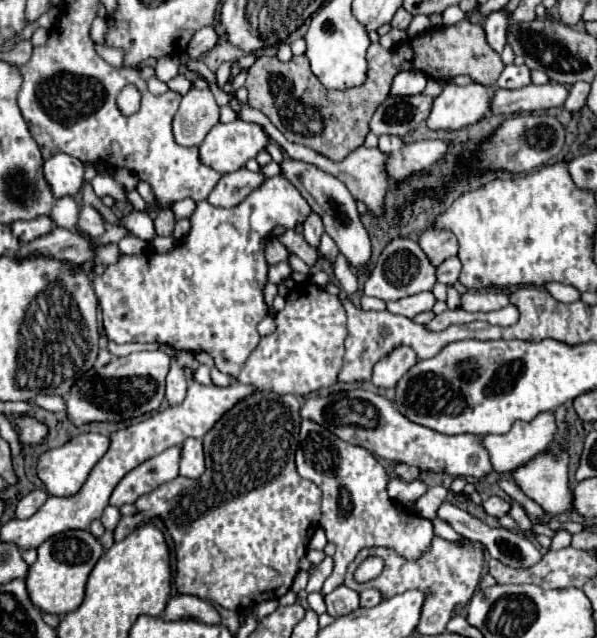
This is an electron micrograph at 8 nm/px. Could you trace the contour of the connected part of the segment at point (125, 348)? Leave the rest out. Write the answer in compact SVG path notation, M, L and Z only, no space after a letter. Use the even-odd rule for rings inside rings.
M109 342L109 352L113 356L127 356L133 352L138 352L140 350L158 350L159 343L130 343L130 344L115 344L115 342ZM155 346L155 349L154 349Z

